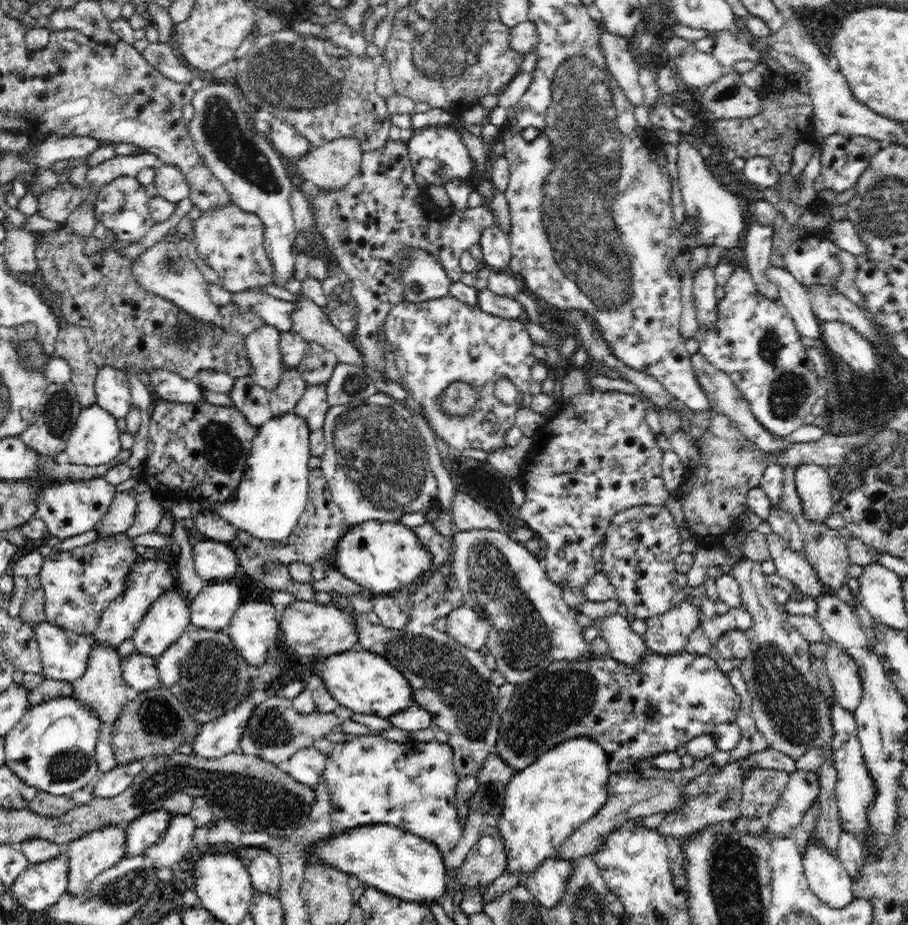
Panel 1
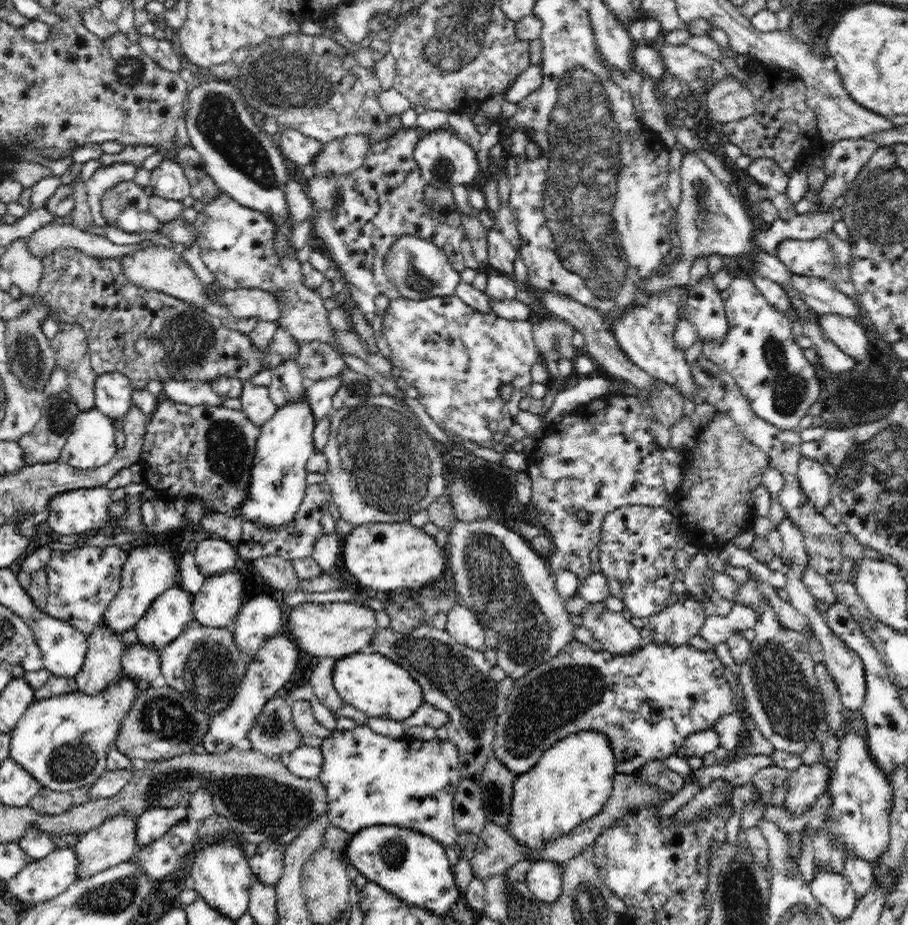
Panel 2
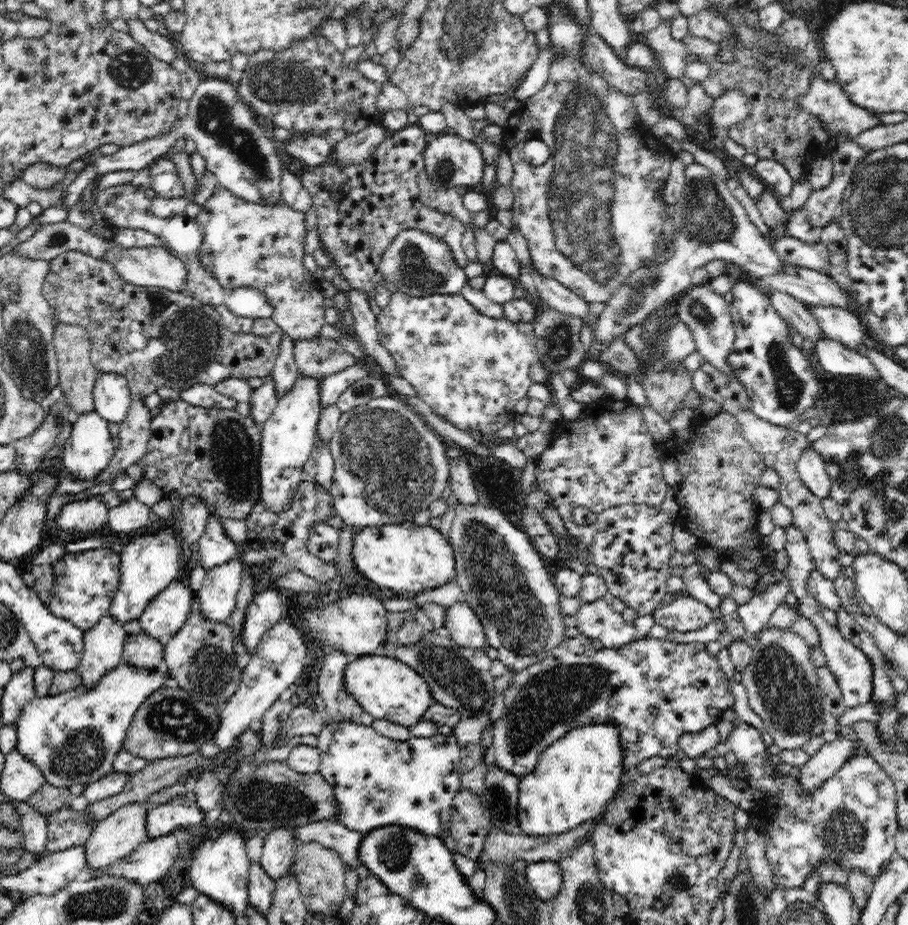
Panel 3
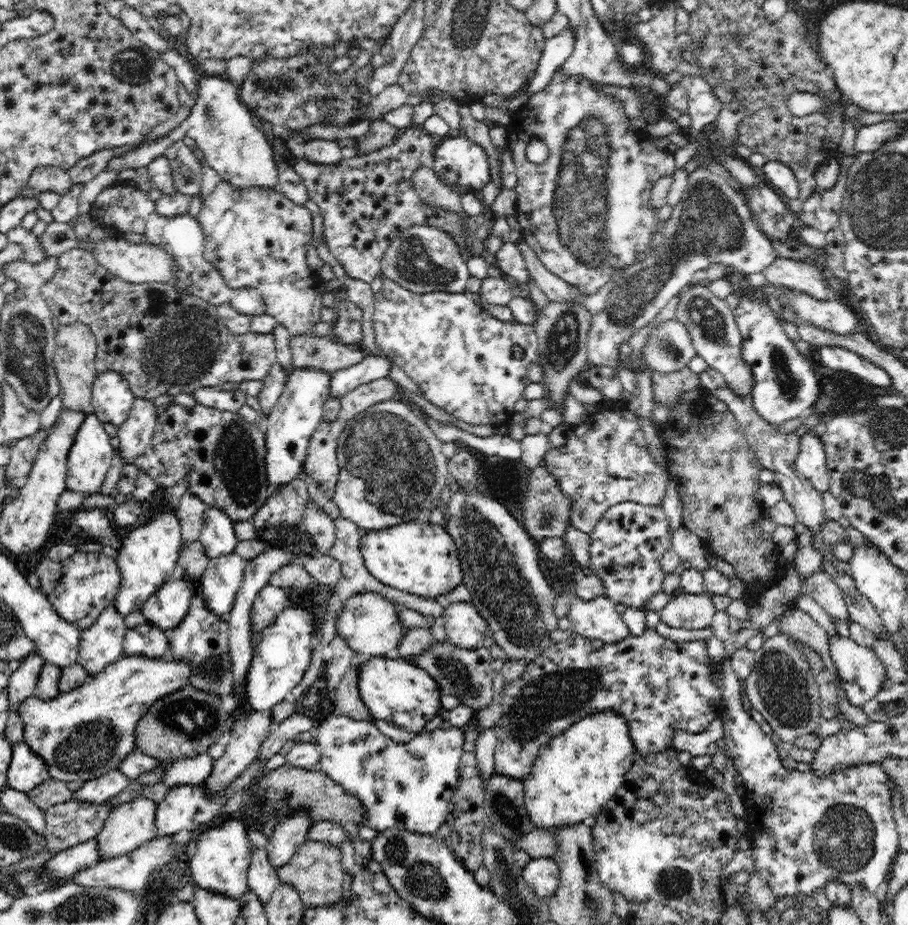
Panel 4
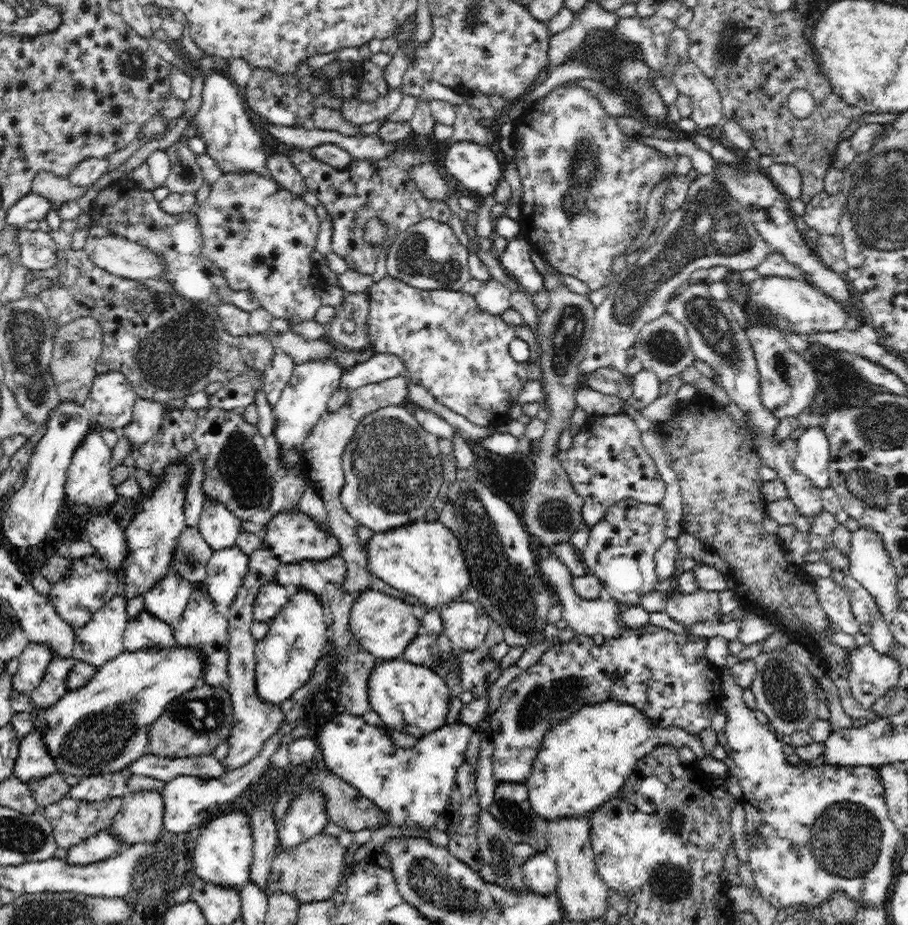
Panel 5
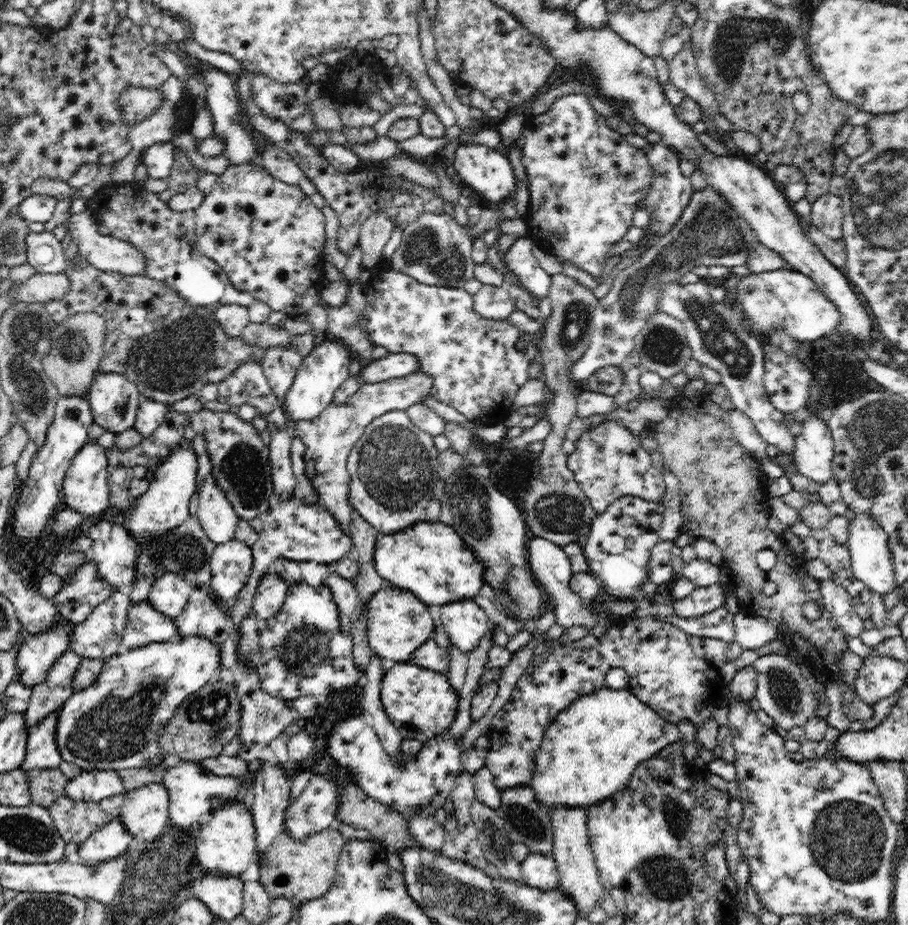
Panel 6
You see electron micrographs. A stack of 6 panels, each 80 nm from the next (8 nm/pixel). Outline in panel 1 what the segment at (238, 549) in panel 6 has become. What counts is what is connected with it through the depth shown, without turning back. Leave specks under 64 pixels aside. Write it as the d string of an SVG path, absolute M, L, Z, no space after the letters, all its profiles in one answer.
M233 581L208 582L190 606L190 626L223 631L243 604L240 587Z

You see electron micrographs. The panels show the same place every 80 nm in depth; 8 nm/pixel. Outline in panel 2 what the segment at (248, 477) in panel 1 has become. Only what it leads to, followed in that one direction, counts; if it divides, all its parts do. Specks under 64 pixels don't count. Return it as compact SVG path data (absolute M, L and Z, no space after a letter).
M306 397L280 407L261 427L256 440L256 454L252 458L246 498L236 508L236 518L250 521L260 529L283 529L294 520L310 483L306 470L308 459L315 453L312 434L315 428L312 411Z

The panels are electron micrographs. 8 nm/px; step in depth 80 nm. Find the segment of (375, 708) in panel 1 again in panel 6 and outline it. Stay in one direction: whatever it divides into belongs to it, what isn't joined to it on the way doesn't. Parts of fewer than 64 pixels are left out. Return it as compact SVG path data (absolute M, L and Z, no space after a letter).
M397 662L380 678L380 699L392 726L404 738L426 742L452 724L459 708L454 688L441 672L408 662Z

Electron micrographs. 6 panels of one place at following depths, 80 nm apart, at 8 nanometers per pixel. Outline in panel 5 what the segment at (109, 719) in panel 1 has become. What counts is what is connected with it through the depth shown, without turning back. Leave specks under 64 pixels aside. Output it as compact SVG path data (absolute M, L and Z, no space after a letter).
M118 594L100 612L92 615L87 626L75 630L74 659L99 669L125 651L123 636L129 622L126 603L127 600Z

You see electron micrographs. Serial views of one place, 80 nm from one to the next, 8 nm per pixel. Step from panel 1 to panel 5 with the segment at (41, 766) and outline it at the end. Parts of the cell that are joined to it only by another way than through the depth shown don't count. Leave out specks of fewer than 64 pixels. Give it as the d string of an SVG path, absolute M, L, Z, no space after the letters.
M170 647L165 649L144 649L139 651L124 651L122 654L116 656L111 661L103 664L99 669L95 671L95 674L92 675L92 678L76 690L69 691L67 694L62 696L62 699L59 702L56 702L55 705L50 706L48 709L37 709L32 703L32 698L26 694L17 694L13 691L13 696L11 700L12 711L14 713L26 713L32 715L36 718L34 730L42 733L44 747L46 747L46 753L50 753L50 757L54 759L56 763L56 773L60 775L66 774L66 776L75 776L79 781L84 777L93 777L98 776L99 774L106 774L112 772L118 772L122 769L126 769L128 764L134 762L136 758L140 758L142 755L148 755L148 726L164 712L166 706L177 697L180 697L180 694L185 694L188 690L192 690L195 686L200 683L200 674L202 674L202 664L204 664L204 657L202 653L198 653L196 649L192 648L182 648L182 647Z

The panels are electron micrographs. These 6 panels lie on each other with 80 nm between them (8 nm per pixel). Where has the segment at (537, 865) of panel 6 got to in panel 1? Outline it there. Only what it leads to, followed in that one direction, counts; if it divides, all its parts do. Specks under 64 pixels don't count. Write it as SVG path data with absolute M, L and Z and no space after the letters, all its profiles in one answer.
M546 859L537 871L527 878L527 889L544 908L554 908L563 899L572 876L572 863L573 859Z

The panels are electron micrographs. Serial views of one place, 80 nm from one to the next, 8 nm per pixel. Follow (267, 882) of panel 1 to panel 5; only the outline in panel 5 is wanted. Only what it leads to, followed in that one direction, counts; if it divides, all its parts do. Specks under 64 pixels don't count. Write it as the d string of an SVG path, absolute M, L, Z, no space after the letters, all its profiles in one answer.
M306 791L291 802L278 828L277 851L287 851L324 830L326 801L316 791Z

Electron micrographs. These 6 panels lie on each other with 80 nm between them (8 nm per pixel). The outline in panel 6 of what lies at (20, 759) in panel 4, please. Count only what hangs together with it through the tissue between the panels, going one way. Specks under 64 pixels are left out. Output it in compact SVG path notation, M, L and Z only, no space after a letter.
M56 712L48 715L28 730L26 756L19 767L24 774L59 768L62 757L56 747L56 715Z

